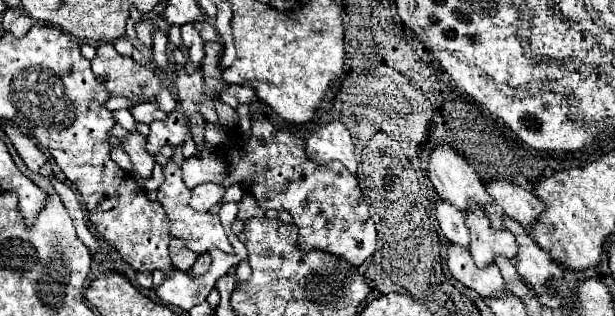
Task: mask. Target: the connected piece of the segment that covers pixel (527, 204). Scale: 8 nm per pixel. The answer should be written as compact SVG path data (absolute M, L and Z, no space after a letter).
M493 179L485 181L485 187L487 193L493 197L493 203L485 207L485 213L495 229L503 229L503 215L509 215L521 225L533 225L539 213L545 209L545 205L535 197L533 191L525 191L511 181Z

